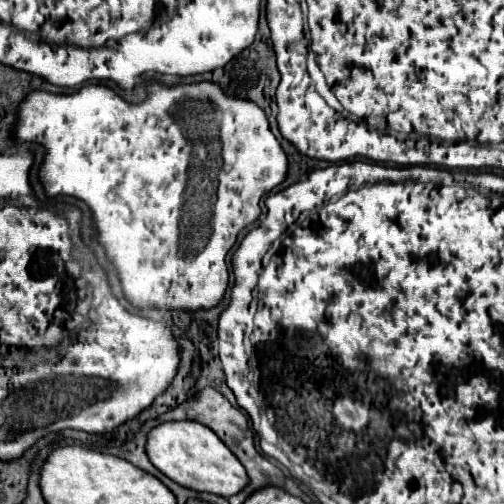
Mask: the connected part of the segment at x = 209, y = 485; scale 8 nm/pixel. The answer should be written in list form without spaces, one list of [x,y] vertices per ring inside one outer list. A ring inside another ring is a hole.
[[[170,420],[152,428],[146,438],[146,454],[162,474],[196,492],[210,492],[228,498],[248,484],[246,470],[238,458],[208,426],[194,420]]]

